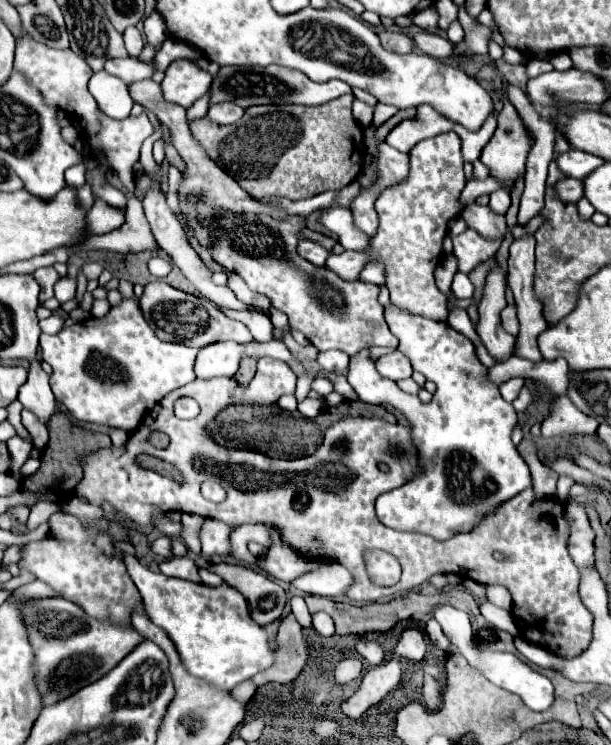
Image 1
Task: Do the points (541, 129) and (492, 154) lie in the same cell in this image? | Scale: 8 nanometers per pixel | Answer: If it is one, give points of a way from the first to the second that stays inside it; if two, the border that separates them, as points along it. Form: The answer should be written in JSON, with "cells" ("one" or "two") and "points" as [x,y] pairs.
{"cells":"two","points":[[506,100],[510,101],[510,104],[516,108],[518,116],[520,116],[524,126],[528,129],[532,139],[532,147],[526,158],[524,175]]}

